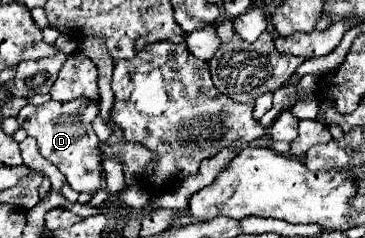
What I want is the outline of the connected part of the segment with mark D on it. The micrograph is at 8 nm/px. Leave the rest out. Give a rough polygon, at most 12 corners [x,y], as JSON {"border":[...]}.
{"border":[[26,104],[18,122],[74,192],[102,188],[98,104]]}

